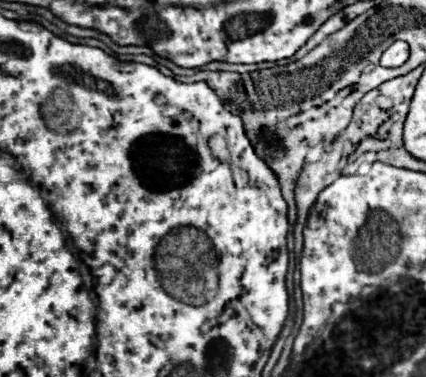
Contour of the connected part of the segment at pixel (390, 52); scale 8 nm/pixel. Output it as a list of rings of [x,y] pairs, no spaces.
[[[394,41],[380,59],[380,65],[384,67],[400,67],[408,61],[408,43],[406,41]]]

